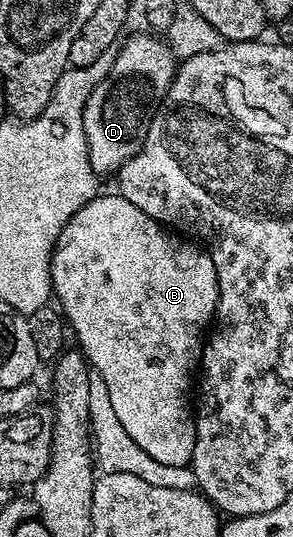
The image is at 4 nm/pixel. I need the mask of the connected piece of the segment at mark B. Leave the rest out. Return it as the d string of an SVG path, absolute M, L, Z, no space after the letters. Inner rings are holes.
M117 192L99 193L98 197L81 206L67 222L61 223L54 239L54 252L50 255L50 284L53 297L56 302L58 298L57 305L73 337L74 334L78 337L77 345L86 355L86 360L90 363L93 373L104 380L104 388L108 388L108 400L112 400L112 409L115 410L120 424L124 424L124 432L128 432L128 436L132 436L132 440L136 440L136 444L140 444L140 448L144 448L144 452L148 452L152 460L160 460L160 464L190 466L194 460L194 445L196 444L196 428L194 427L196 414L192 409L192 398L190 402L190 381L193 378L195 381L196 371L202 360L204 335L216 318L218 277L209 253L201 245L193 246L192 243L181 242L180 239L173 238L173 236L178 237L171 233L163 223L153 222L144 212L140 212L136 204L128 204L128 200L124 200L121 194Z

